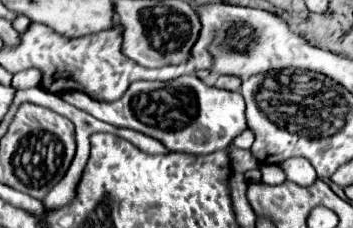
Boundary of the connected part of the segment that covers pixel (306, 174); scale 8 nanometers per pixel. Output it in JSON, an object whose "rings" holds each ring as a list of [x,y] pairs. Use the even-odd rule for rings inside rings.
{"rings":[[[297,157],[297,159],[287,159],[285,163],[281,163],[281,169],[285,171],[287,179],[297,183],[297,185],[311,185],[317,179],[317,173],[313,171],[313,165],[309,165],[305,159]]]}

